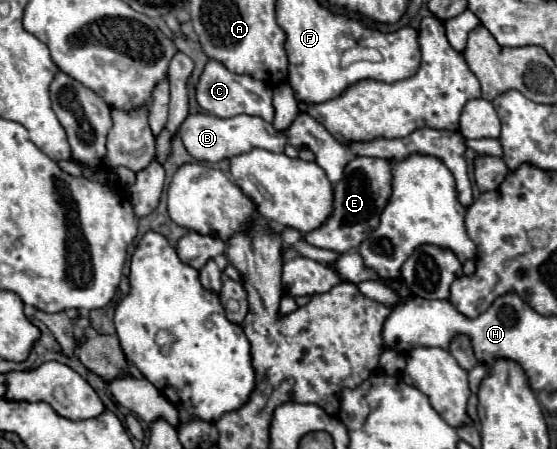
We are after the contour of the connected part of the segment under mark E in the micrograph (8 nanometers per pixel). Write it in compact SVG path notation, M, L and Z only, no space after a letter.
M355 157L347 163L343 179L335 183L333 187L333 213L329 219L313 229L311 233L305 233L305 241L313 247L331 249L337 253L345 253L349 249L355 249L361 245L361 241L377 227L381 209L387 205L387 199L391 195L391 165L387 159L375 159L375 157Z

